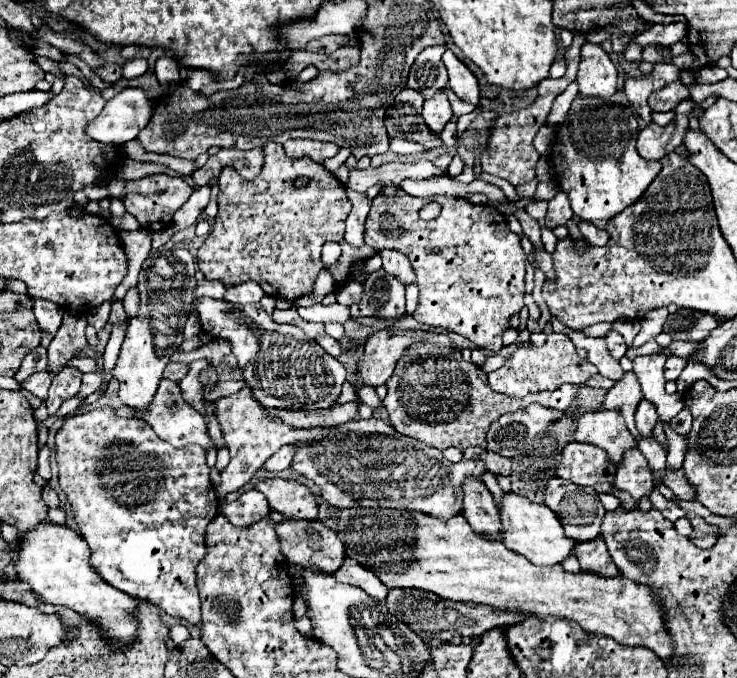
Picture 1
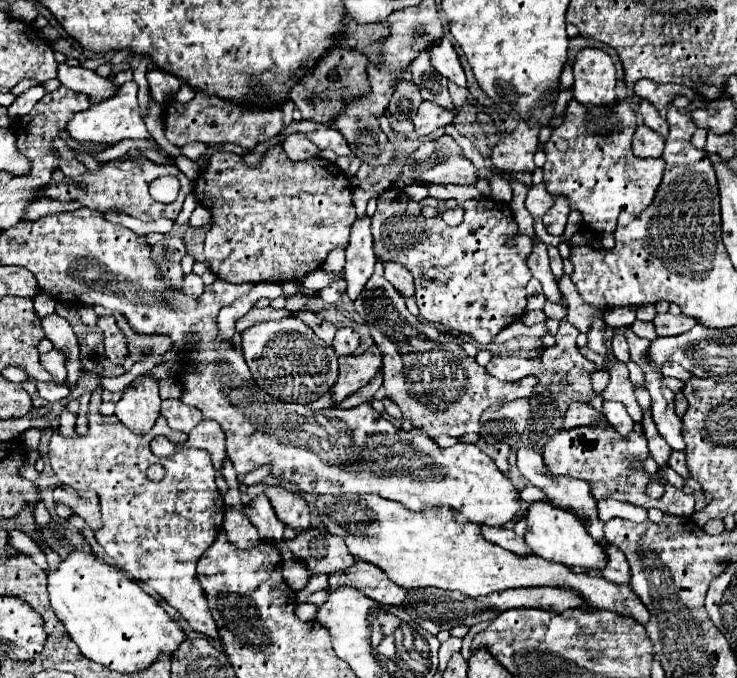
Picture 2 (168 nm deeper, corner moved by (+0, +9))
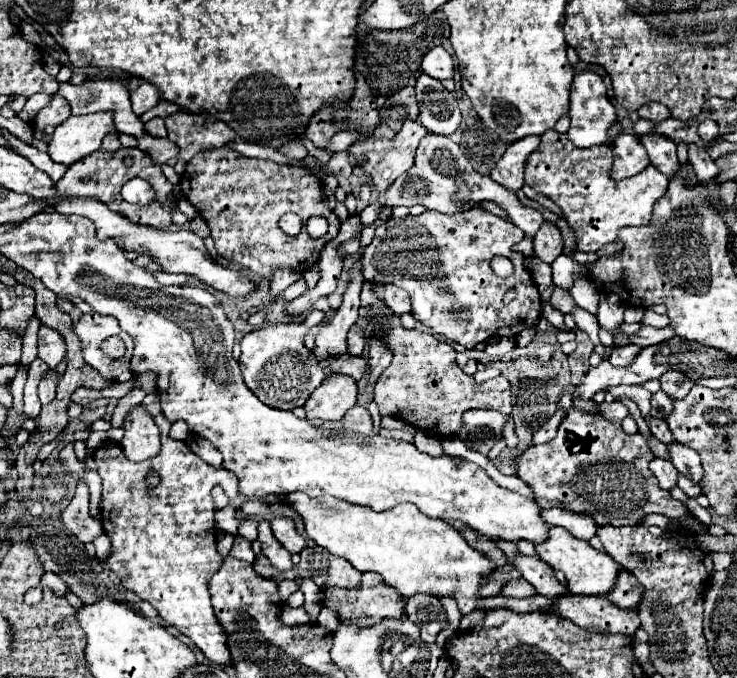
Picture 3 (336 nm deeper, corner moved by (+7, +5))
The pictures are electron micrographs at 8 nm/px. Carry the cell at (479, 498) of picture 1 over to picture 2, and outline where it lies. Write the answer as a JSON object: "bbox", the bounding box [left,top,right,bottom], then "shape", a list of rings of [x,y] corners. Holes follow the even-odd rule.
{"bbox":[482,525,532,555],"shape":[[[482,525],[482,535],[484,539],[488,539],[490,543],[496,543],[516,555],[528,555],[532,551],[528,551],[526,543],[522,537],[518,537],[512,529],[506,529],[506,527],[492,527],[492,525]]]}

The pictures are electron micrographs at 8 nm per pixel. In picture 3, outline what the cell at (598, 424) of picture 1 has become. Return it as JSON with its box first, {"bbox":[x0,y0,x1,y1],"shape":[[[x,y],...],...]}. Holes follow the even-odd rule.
{"bbox":[533,411,565,445],"shape":[[[557,411],[535,435],[533,435],[533,445],[539,445],[539,443],[547,443],[553,439],[553,435],[557,433],[557,427],[561,423],[561,419],[565,417],[565,411]]]}

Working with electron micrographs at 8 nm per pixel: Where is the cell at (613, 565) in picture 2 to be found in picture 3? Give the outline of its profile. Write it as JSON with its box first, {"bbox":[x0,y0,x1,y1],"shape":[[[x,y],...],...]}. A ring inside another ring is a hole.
{"bbox":[607,569,643,609],"shape":[[[623,569],[617,579],[617,587],[607,595],[607,599],[621,609],[637,609],[643,599],[643,587],[635,575]]]}

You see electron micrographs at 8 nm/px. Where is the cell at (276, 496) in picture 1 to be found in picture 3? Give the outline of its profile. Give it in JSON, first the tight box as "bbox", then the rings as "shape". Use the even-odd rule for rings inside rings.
{"bbox":[271,519,305,553],"shape":[[[273,519],[271,529],[275,539],[289,551],[289,553],[301,553],[305,549],[305,539],[295,531],[295,525],[291,519]]]}

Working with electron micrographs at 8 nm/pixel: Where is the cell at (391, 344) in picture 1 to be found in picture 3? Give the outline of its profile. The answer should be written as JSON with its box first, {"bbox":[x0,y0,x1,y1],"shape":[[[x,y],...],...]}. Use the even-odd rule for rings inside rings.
{"bbox":[303,373,357,427],"shape":[[[337,373],[337,375],[333,375],[333,379],[325,379],[325,381],[321,383],[321,387],[315,389],[315,391],[309,395],[309,399],[305,401],[303,409],[305,409],[307,421],[313,423],[315,427],[319,427],[319,425],[323,425],[325,421],[339,421],[355,403],[357,403],[357,383],[355,383],[355,379]]]}

